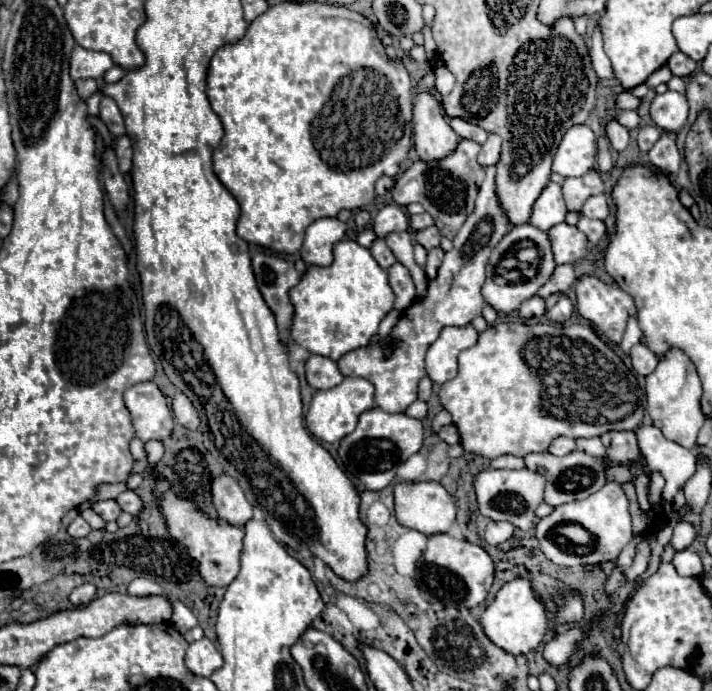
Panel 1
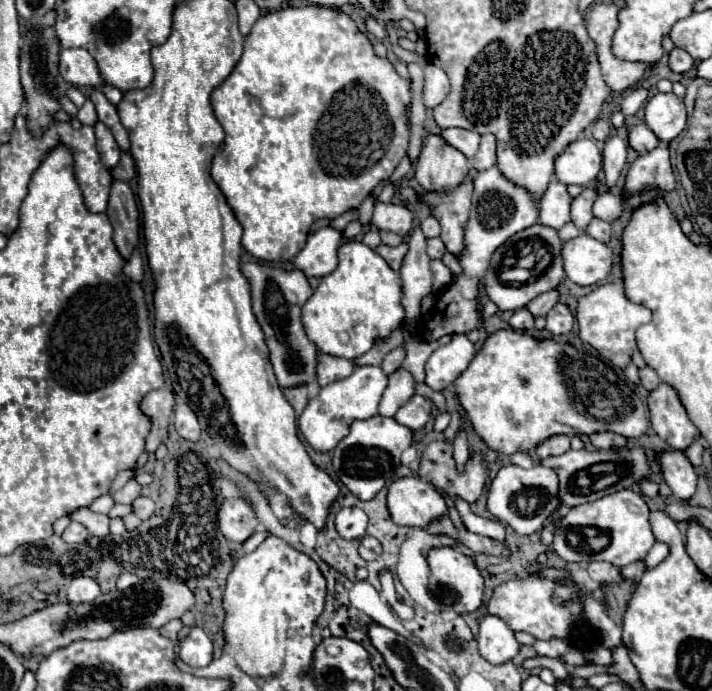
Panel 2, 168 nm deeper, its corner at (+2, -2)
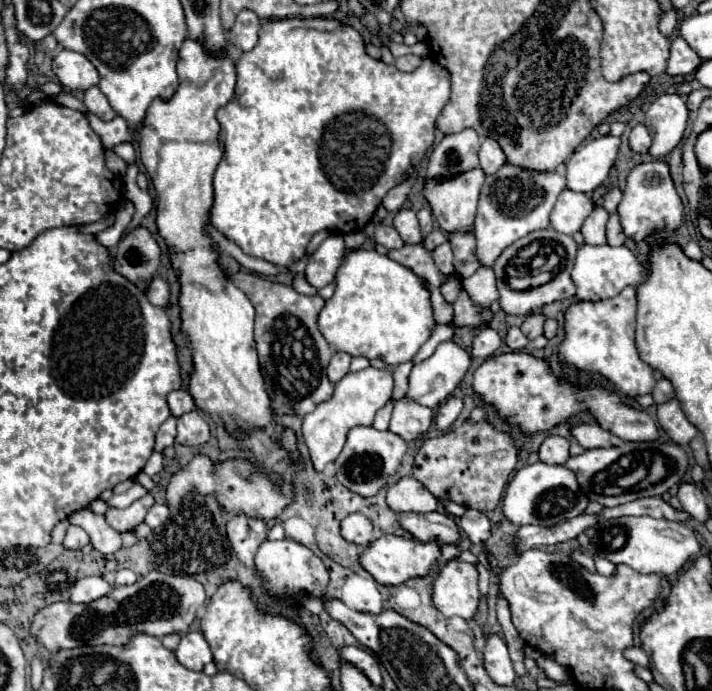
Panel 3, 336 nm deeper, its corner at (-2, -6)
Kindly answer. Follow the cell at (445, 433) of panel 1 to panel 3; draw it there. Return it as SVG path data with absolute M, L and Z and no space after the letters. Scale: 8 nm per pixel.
M452 395L448 401L444 401L440 405L440 409L436 413L436 427L440 431L446 431L456 421L460 411L462 411L462 399L458 395Z

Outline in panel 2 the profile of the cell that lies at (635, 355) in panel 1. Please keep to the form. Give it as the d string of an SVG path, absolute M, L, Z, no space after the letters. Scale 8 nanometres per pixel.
M646 365L646 367L642 367L642 369L638 371L638 375L640 375L640 383L642 383L648 391L652 391L652 389L660 383L660 379L658 379L656 371L654 371L654 369L650 369L648 365Z

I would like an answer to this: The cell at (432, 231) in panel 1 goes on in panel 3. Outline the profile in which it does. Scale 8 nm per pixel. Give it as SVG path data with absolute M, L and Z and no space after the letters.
M442 243L440 247L434 249L434 261L436 261L436 267L442 271L442 273L454 273L454 265L452 265L452 249L450 249L450 243Z

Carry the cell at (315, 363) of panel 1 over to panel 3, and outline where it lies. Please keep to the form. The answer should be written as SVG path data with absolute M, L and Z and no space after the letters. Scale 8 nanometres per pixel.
M338 351L338 353L334 353L334 357L332 357L332 361L330 361L330 365L328 365L328 379L332 381L332 383L338 383L346 373L348 373L348 369L350 369L350 355L348 353L342 353L342 351Z

